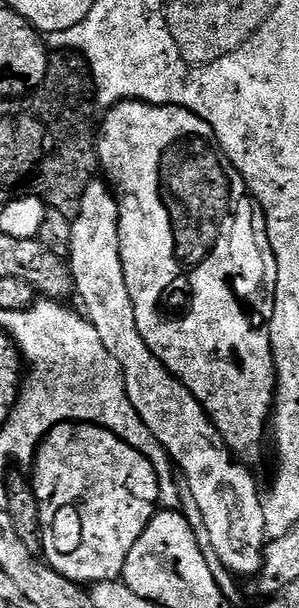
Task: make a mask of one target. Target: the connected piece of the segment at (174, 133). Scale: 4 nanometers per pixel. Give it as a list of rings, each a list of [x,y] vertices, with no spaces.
[[[121,100],[120,103],[111,105],[107,109],[108,112],[104,116],[104,125],[99,125],[98,128],[98,164],[108,177],[106,177],[107,183],[110,185],[111,191],[114,193],[114,199],[118,209],[118,215],[120,218],[120,257],[122,258],[122,270],[124,271],[124,277],[126,278],[126,290],[130,294],[130,302],[134,306],[134,318],[136,319],[136,325],[138,326],[138,334],[142,334],[142,338],[146,342],[146,346],[151,350],[155,356],[164,364],[164,367],[190,390],[190,394],[194,394],[194,398],[200,405],[203,406],[204,412],[210,419],[212,419],[212,425],[218,430],[218,434],[223,438],[224,445],[228,447],[229,452],[235,454],[237,457],[244,458],[247,452],[252,452],[260,443],[264,440],[264,432],[269,431],[270,417],[274,411],[274,401],[276,399],[276,363],[272,357],[272,343],[270,342],[270,334],[268,332],[268,325],[271,322],[272,311],[275,306],[275,288],[276,279],[278,278],[278,266],[276,265],[276,259],[274,258],[274,250],[267,243],[262,243],[256,237],[256,224],[258,228],[258,220],[252,217],[252,208],[254,212],[254,204],[251,199],[248,200],[236,200],[236,196],[232,193],[232,188],[228,185],[228,176],[224,173],[225,165],[222,163],[221,157],[217,155],[213,148],[213,134],[212,127],[207,124],[202,118],[198,118],[193,112],[187,112],[184,108],[179,108],[173,104],[144,104],[140,100]]]

